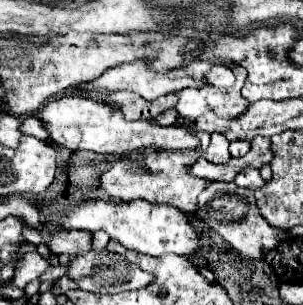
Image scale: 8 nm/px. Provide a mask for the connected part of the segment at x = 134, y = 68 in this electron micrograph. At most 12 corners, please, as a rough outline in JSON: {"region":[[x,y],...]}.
{"region":[[141,61],[109,68],[77,91],[131,91],[145,99],[199,87],[167,79]]}

